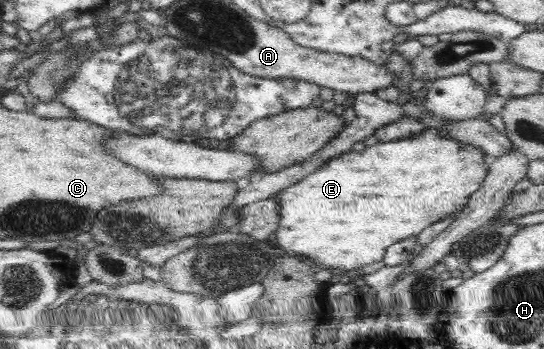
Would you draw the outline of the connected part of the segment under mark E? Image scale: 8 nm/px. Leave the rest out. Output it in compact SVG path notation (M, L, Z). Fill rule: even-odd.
M429 126L421 133L409 136L408 138L378 142L375 145L365 147L360 152L349 150L341 155L333 156L333 159L329 159L327 163L323 163L315 173L307 175L305 179L301 179L301 181L283 188L278 193L278 215L280 215L280 222L277 224L275 231L275 248L280 248L281 251L289 254L298 255L302 259L303 257L310 257L313 261L312 265L313 263L317 263L316 266L333 269L336 273L344 273L351 271L351 269L359 269L363 265L369 265L369 263L375 263L375 261L381 261L385 250L390 245L393 245L393 243L403 241L403 239L411 236L417 236L418 233L429 227L431 223L454 216L455 214L459 215L465 209L470 195L474 191L477 191L479 186L485 181L490 164L491 160L484 154L484 151L478 147L458 142L453 138L439 135L433 126Z

